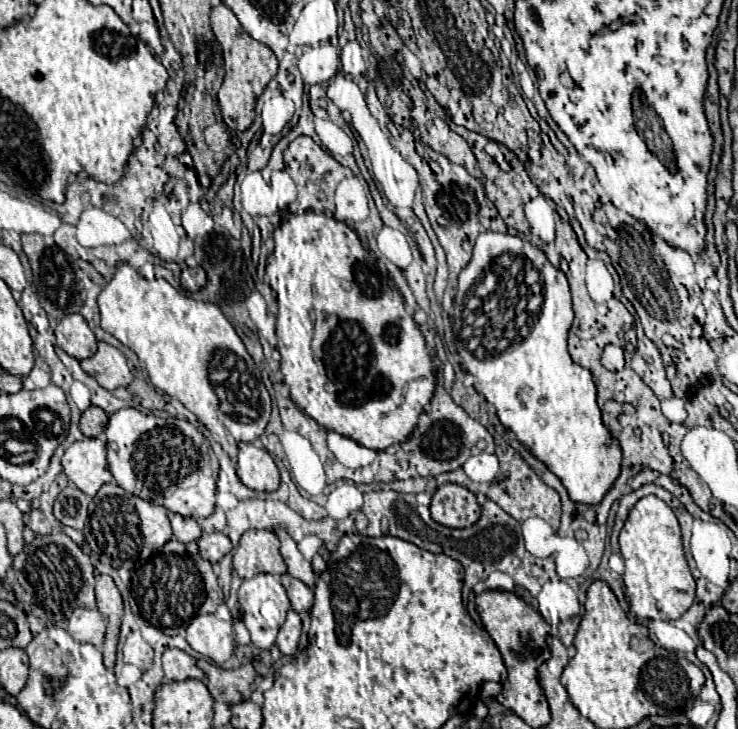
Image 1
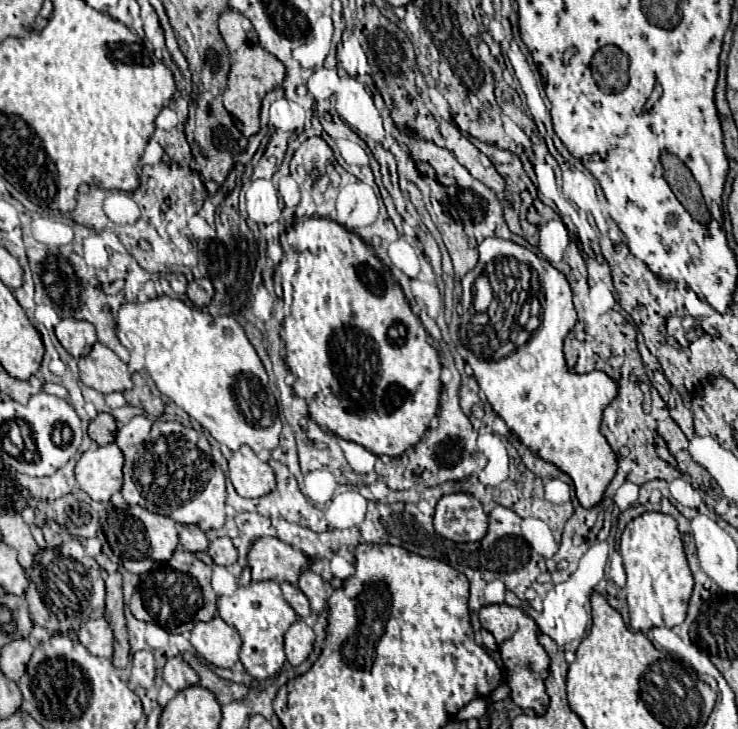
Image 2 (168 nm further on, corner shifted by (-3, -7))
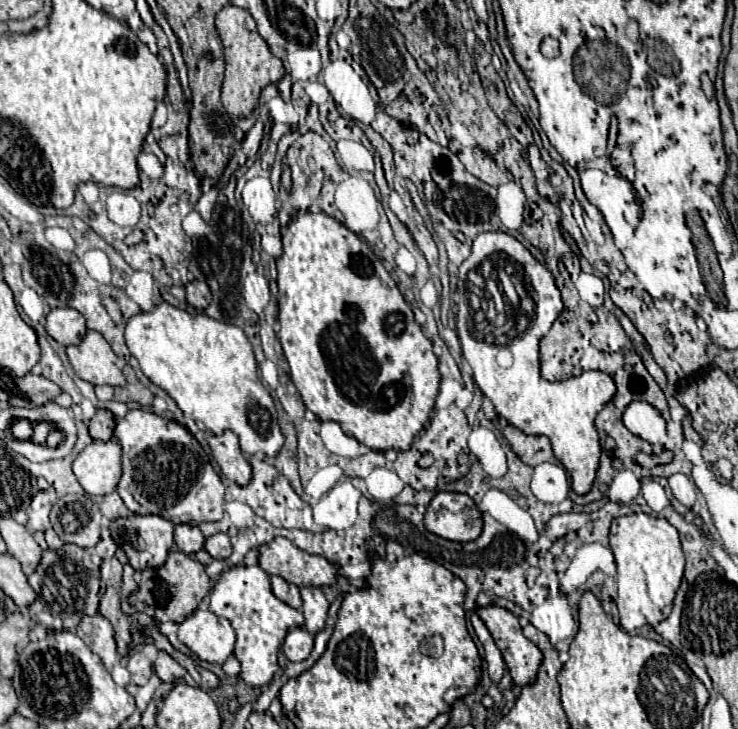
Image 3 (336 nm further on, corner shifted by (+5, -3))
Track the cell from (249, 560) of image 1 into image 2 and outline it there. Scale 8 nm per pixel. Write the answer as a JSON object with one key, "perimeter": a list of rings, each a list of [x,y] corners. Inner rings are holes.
{"perimeter":[[[263,537],[255,541],[247,561],[255,581],[271,579],[277,583],[287,581],[291,585],[297,585],[301,571],[309,569],[313,563],[303,551],[293,549],[277,537]]]}

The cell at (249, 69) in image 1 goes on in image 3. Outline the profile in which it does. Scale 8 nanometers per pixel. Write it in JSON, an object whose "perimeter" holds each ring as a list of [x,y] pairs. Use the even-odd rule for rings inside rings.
{"perimeter":[[[227,5],[217,13],[215,27],[225,47],[225,65],[227,65],[225,77],[223,77],[223,89],[221,89],[221,103],[225,111],[231,115],[233,123],[241,127],[243,131],[249,131],[259,117],[257,101],[259,101],[261,89],[267,87],[269,83],[277,83],[285,75],[285,69],[281,59],[277,59],[269,51],[267,43],[263,43],[263,39],[259,37],[255,29],[255,21],[247,11],[235,5]]]}

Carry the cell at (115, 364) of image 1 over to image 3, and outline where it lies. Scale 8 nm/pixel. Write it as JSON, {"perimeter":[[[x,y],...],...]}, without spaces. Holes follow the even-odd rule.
{"perimeter":[[[87,331],[79,345],[69,345],[67,357],[75,375],[91,385],[125,385],[125,377],[115,365],[117,355],[97,331]]]}

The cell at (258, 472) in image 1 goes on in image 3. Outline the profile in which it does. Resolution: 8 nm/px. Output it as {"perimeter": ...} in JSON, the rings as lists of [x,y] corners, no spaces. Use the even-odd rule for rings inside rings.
{"perimeter":[[[225,431],[219,437],[211,437],[209,439],[209,447],[213,451],[215,461],[219,463],[221,473],[233,481],[235,485],[249,485],[251,477],[253,477],[253,469],[251,463],[247,461],[247,457],[243,455],[241,447],[239,447],[239,439],[235,433]]]}

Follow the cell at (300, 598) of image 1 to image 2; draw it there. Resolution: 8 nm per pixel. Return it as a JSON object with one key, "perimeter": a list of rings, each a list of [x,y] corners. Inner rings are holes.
{"perimeter":[[[281,583],[281,591],[283,591],[285,601],[295,609],[295,613],[297,613],[299,617],[311,615],[309,601],[307,601],[307,597],[303,595],[303,591],[299,591],[299,587],[293,587],[291,583]]]}

